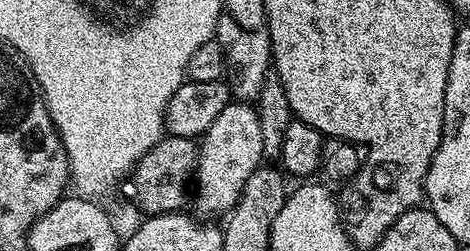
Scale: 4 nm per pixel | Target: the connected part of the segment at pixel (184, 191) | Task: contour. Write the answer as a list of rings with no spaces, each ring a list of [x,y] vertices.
[[[169,134],[162,137],[161,141],[156,142],[147,153],[138,160],[137,165],[133,167],[131,175],[131,183],[129,194],[137,201],[137,206],[142,210],[142,215],[152,216],[155,214],[171,214],[182,209],[181,206],[185,202],[185,197],[190,197],[191,183],[194,181],[197,172],[197,152],[199,146],[192,138],[184,138],[183,136],[175,136]]]

